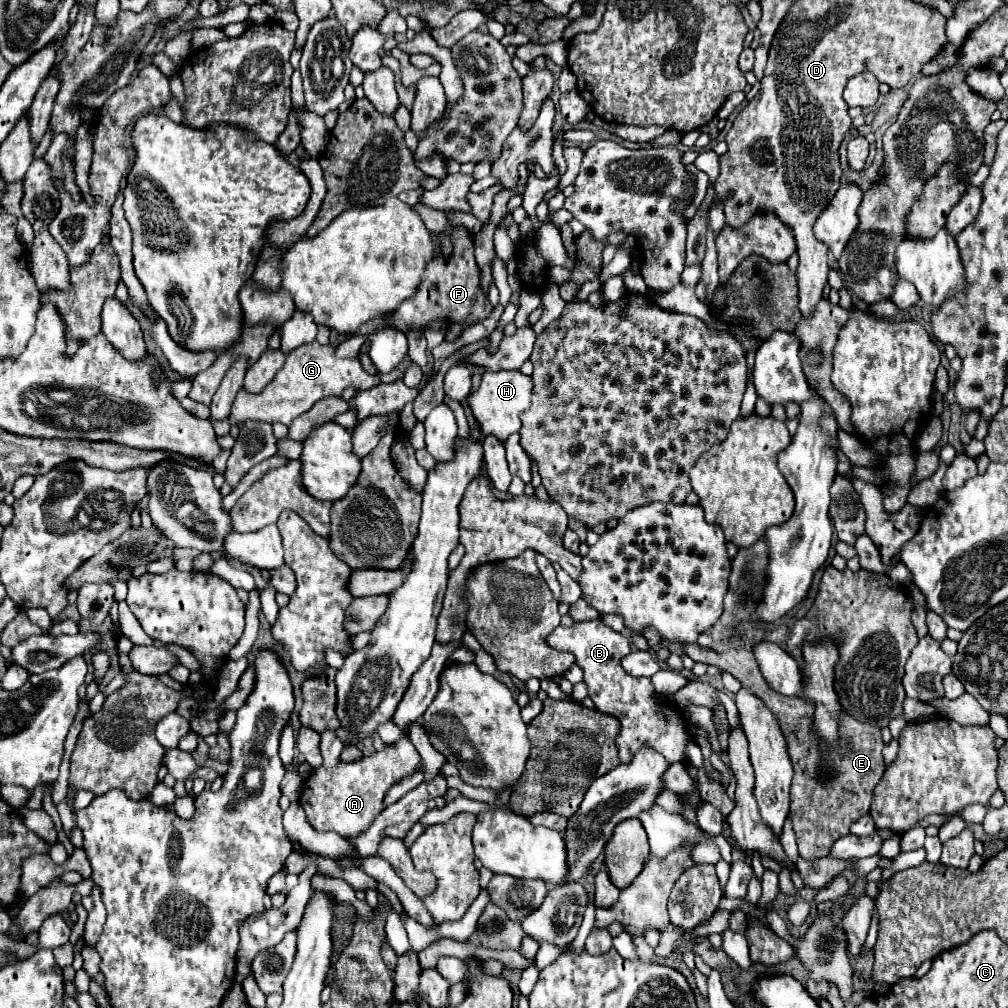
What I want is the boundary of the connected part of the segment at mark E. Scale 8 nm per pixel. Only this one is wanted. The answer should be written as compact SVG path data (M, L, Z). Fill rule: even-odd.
M682 644L686 654L694 662L716 664L718 668L734 674L744 688L756 694L778 718L782 734L788 744L788 754L794 766L794 780L790 790L790 820L796 832L798 850L804 860L816 860L828 856L832 842L850 832L850 826L870 810L870 798L874 786L880 782L886 766L882 758L882 728L876 724L864 724L852 716L840 716L840 736L846 748L834 750L812 736L812 702L804 698L788 698L772 692L764 682L758 664L748 650L714 652L698 644Z

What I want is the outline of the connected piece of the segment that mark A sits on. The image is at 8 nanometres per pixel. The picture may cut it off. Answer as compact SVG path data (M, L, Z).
M324 732L320 740L320 750L324 762L322 766L312 770L308 780L304 780L300 804L304 806L308 820L316 830L334 830L346 838L360 836L360 832L364 832L364 828L368 828L368 824L372 824L372 820L376 820L376 816L384 812L386 792L404 776L420 770L420 754L408 738L358 762L342 762L340 738L334 732Z

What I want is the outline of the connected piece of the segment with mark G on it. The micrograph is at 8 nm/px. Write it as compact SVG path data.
M318 342L302 344L300 348L292 350L286 358L284 368L274 376L274 380L258 394L250 394L246 388L240 388L236 400L232 404L230 424L238 424L244 420L262 420L262 422L282 422L292 424L292 420L304 412L308 412L320 398L324 396L340 396L344 388L356 386L358 390L372 388L380 382L378 376L372 376L362 370L360 360L340 360L334 356L332 346L320 346Z

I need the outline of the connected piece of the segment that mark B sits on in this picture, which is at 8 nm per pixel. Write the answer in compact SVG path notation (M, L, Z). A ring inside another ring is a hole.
M600 618L590 622L578 622L572 628L558 626L550 636L548 644L556 650L566 650L576 656L576 664L584 670L584 682L588 684L588 696L594 700L596 710L604 714L612 714L620 720L622 730L616 738L620 760L628 762L634 752L642 744L650 744L654 750L658 750L670 764L672 762L686 762L688 772L696 780L696 770L686 758L686 720L680 710L676 710L674 704L668 704L662 712L656 710L656 694L650 678L634 678L628 672L622 670L620 660L632 652L632 646L628 638L620 632L614 632L608 628Z

